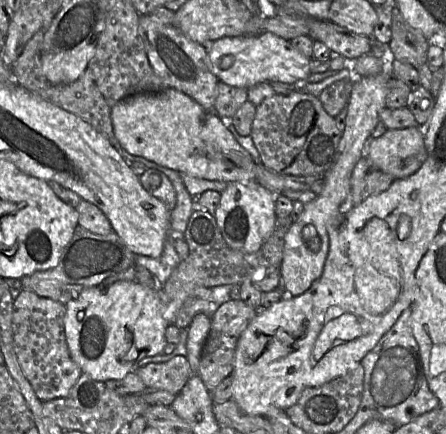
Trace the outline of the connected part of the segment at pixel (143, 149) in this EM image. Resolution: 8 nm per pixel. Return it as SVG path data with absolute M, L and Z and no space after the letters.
M173 88L126 97L111 109L114 134L128 153L207 180L256 181L256 162L236 141L221 118Z

